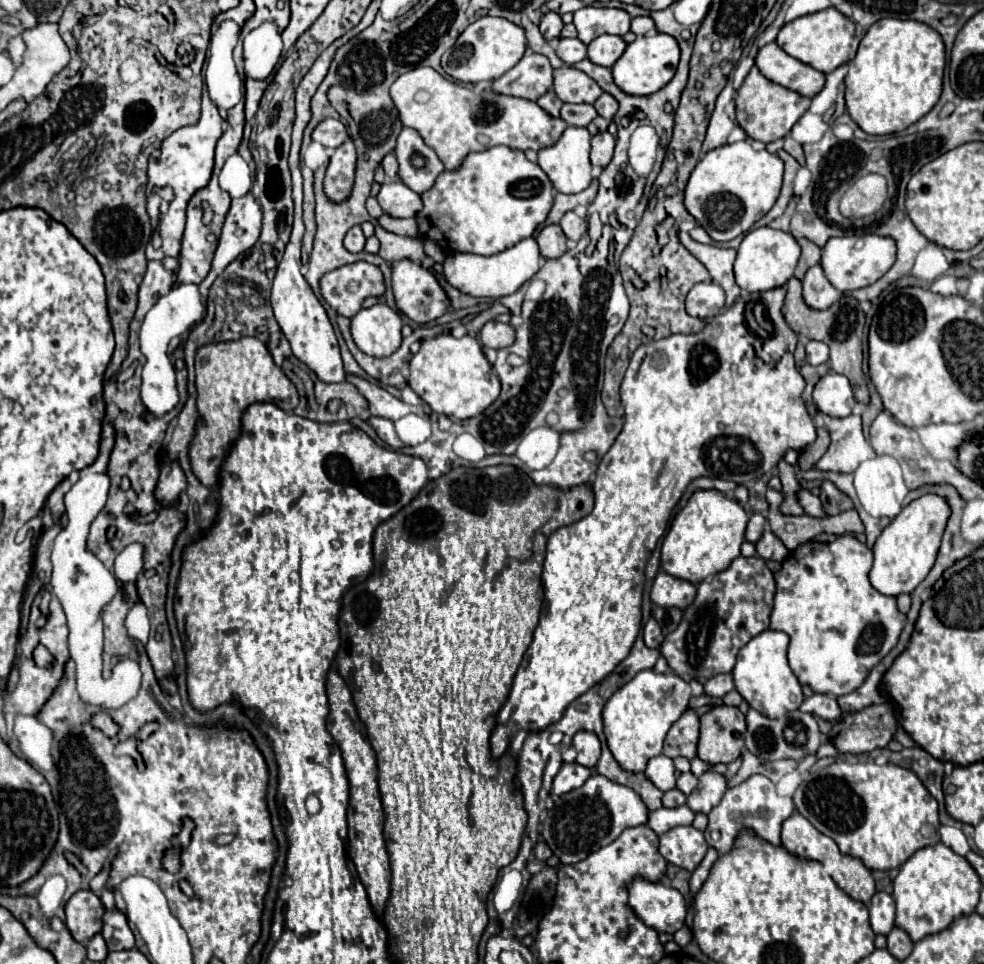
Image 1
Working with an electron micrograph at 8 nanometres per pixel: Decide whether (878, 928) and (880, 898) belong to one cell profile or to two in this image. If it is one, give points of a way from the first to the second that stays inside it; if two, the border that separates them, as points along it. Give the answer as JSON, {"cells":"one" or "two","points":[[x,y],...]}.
{"cells":"one","points":[[888,922]]}

